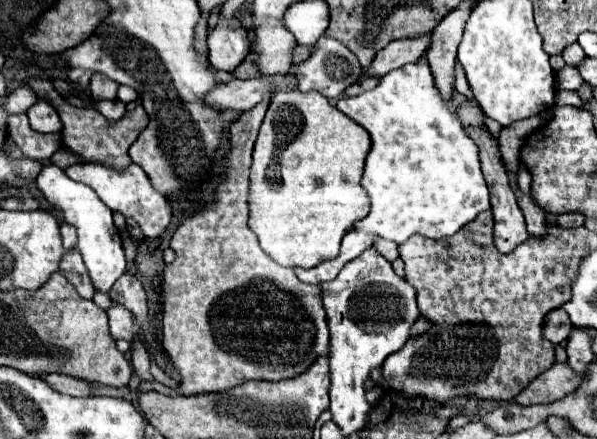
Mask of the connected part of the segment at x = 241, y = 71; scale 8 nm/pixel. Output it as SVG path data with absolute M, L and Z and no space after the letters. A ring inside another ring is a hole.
M252 57L244 59L244 61L236 67L236 71L234 71L232 75L234 75L236 79L252 79L252 77L260 77L256 63L252 63Z

